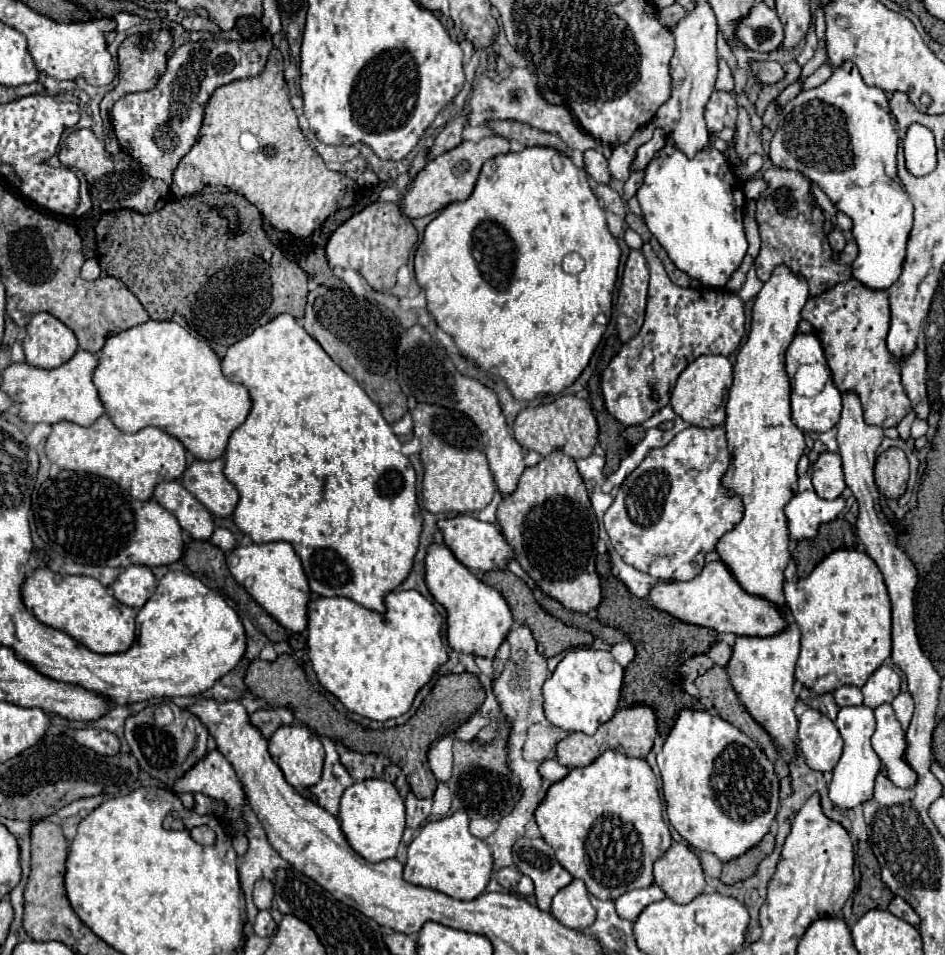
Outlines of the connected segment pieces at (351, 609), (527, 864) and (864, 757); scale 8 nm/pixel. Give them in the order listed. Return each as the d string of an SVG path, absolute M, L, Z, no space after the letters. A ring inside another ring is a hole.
M393 591L385 599L387 615L381 617L379 613L361 607L345 597L319 597L311 599L309 603L309 625L307 625L307 647L313 671L319 683L333 693L349 711L359 713L363 717L375 721L395 719L407 713L415 701L415 695L421 687L425 687L433 675L439 671L441 665L447 663L449 655L441 639L443 617L427 601L419 591Z
M521 837L513 845L513 863L523 875L533 879L537 905L543 911L549 911L553 895L573 881L569 871L555 859L555 851L543 839Z
M843 707L835 721L841 737L843 737L843 755L833 769L833 781L829 785L829 799L839 809L855 809L857 805L869 801L873 797L873 783L877 773L881 771L881 761L871 749L871 735L875 731L875 715L873 709L859 707Z

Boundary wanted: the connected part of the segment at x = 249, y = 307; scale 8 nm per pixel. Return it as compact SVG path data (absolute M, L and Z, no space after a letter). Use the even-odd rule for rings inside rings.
M205 193L181 201L171 201L163 209L149 215L141 215L129 209L109 211L95 225L95 233L99 249L97 259L101 269L105 269L107 275L121 279L127 289L141 301L151 319L171 321L173 313L179 313L187 327L205 341L231 347L281 313L289 313L295 319L301 319L305 313L305 301L309 293L309 279L305 271L297 263L273 253L275 247L263 231L261 213L239 193ZM225 203L235 203L239 211L239 231L233 237L223 233L225 219L211 209Z

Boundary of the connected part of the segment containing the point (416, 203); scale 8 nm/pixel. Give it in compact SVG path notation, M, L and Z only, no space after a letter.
M491 135L491 137L485 137L477 143L463 141L459 147L455 147L455 149L439 155L437 159L429 161L425 165L425 169L417 175L417 179L411 183L411 191L407 193L405 203L403 203L403 213L409 219L417 219L417 217L425 217L429 213L437 213L443 207L447 207L449 203L465 201L475 189L475 181L479 177L483 163L493 159L495 155L509 153L509 149L511 147L509 147L509 141L505 137Z

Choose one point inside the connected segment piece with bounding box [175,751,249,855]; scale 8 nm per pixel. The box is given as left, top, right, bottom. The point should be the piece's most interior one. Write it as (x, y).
(214, 777)

